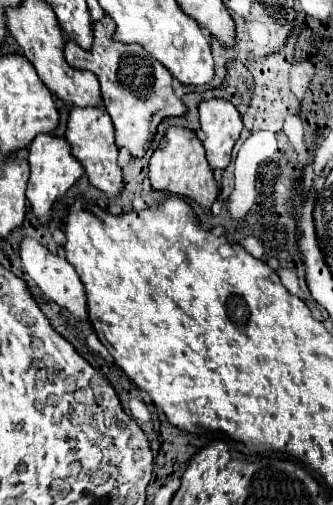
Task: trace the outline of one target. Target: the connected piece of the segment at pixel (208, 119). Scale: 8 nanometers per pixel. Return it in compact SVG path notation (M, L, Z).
M211 98L199 104L199 122L205 132L203 146L207 150L209 166L213 170L225 170L231 160L231 150L243 130L241 114L229 100Z

